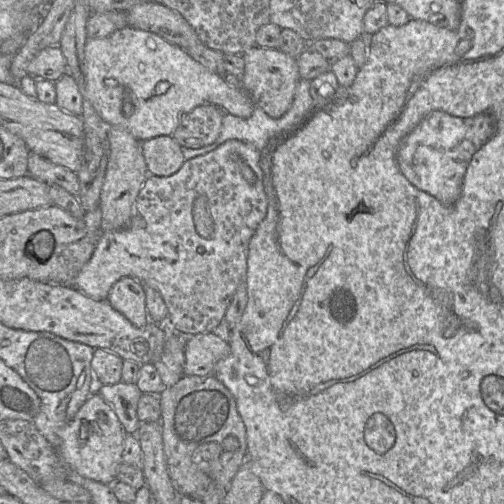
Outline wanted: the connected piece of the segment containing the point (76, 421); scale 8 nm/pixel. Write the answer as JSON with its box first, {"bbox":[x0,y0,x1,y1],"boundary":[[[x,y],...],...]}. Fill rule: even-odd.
{"bbox":[59,392,125,485],"boundary":[[[92,392],[73,419],[59,431],[59,455],[71,471],[78,475],[112,485],[122,462],[125,434],[111,405],[98,393]]]}

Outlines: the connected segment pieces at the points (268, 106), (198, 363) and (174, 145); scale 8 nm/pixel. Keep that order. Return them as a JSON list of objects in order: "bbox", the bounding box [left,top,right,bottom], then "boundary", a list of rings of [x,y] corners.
[{"bbox":[241,46,301,118],"boundary":[[[254,46],[243,54],[245,63],[241,87],[251,98],[254,107],[260,107],[272,118],[280,118],[290,108],[295,89],[301,79],[297,59],[279,49]]]},{"bbox":[184,332,229,375],"boundary":[[[213,332],[186,336],[184,375],[213,375],[216,364],[229,353],[228,342]]]},{"bbox":[141,136,185,177],"boundary":[[[158,136],[141,144],[147,171],[152,176],[167,177],[176,173],[185,159],[182,147],[172,136]]]}]

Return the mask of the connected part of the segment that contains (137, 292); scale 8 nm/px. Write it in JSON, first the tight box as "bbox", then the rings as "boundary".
{"bbox":[107,276,150,327],"boundary":[[[125,276],[117,280],[108,293],[107,301],[136,327],[150,321],[144,287],[135,278]]]}

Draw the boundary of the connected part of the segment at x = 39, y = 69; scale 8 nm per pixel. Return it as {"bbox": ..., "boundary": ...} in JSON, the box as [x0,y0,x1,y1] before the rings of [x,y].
{"bbox":[28,47,67,83],"boundary":[[[59,47],[41,50],[30,62],[28,75],[55,83],[67,72],[66,61]]]}

